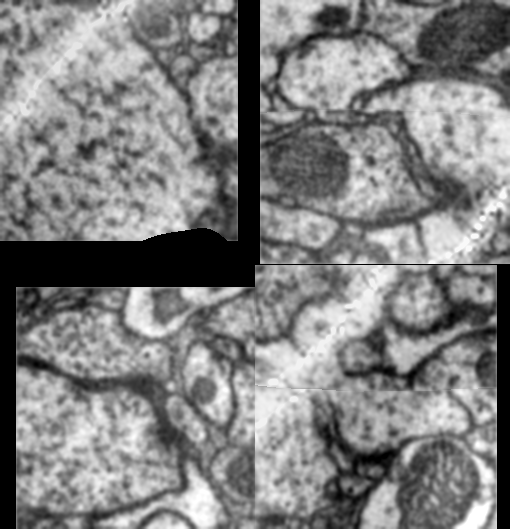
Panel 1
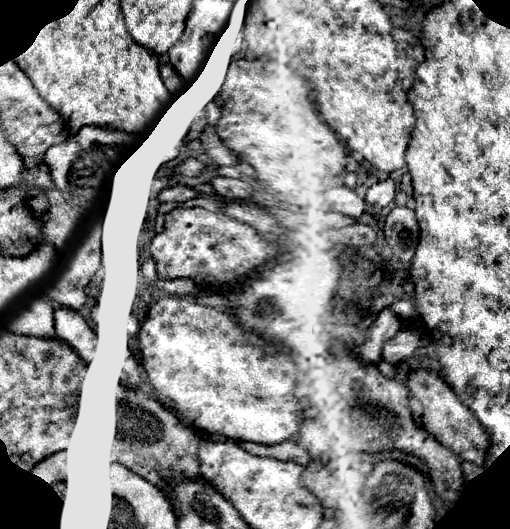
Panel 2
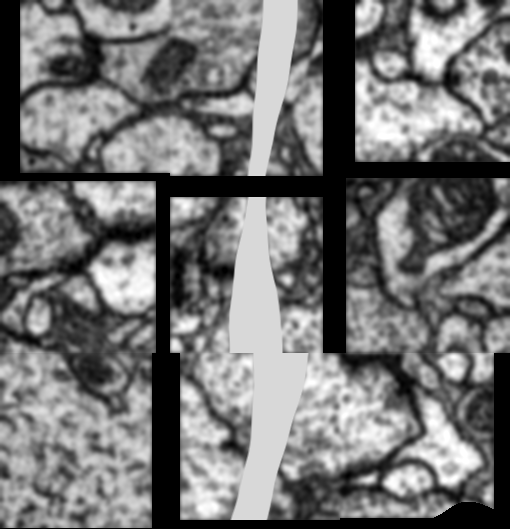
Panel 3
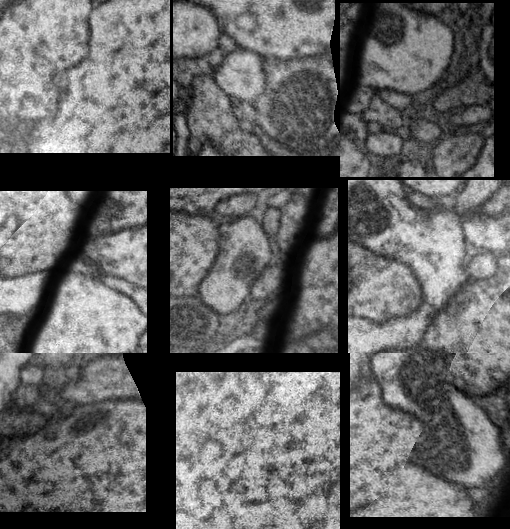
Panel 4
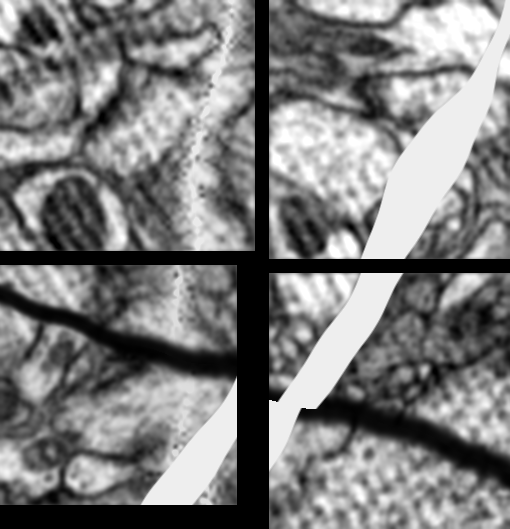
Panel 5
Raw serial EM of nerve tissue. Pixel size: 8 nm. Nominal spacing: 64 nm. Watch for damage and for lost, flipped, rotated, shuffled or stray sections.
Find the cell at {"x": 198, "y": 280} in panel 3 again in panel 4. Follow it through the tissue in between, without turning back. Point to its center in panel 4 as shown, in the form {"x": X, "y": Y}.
{"x": 379, "y": 112}

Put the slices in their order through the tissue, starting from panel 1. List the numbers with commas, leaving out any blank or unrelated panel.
1, 3, 2, 4, 5

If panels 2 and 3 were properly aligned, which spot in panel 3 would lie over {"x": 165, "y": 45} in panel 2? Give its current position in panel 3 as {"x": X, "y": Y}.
{"x": 490, "y": 329}

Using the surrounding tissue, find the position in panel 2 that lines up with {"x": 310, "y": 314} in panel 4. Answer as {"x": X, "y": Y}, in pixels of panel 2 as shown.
{"x": 350, "y": 7}

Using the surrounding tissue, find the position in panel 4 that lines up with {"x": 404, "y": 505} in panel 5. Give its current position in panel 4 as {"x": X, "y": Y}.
{"x": 155, "y": 102}

